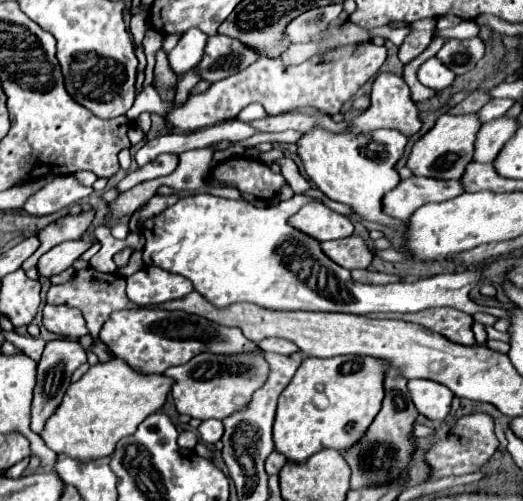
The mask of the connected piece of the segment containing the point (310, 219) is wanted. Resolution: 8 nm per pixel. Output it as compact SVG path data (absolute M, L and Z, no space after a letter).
M308 203L298 213L290 217L290 227L302 231L304 235L316 239L316 241L330 241L348 237L352 233L352 223L348 217L328 209L322 203Z

